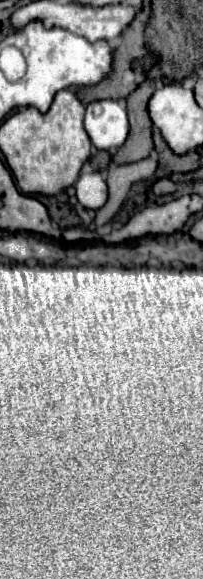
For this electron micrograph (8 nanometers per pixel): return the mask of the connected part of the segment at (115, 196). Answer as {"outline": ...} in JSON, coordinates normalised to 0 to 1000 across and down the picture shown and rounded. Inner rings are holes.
{"outline":[[[744,268],[724,275],[695,275],[675,282],[635,282],[635,285],[567,285],[547,282],[527,288],[527,320],[537,320],[537,344],[527,351],[468,364],[468,389],[507,392],[527,382],[547,382],[547,375],[586,364],[586,358],[606,354],[635,323],[675,313],[704,309],[744,309],[754,299],[773,292],[773,271]]]}

